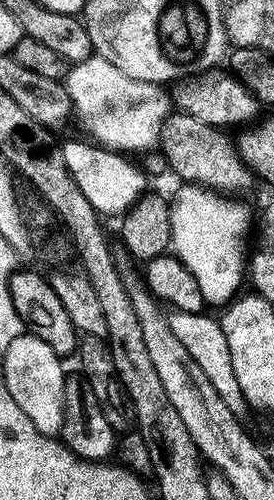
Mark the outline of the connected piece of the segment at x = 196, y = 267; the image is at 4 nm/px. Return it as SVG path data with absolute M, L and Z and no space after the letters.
M189 183L181 187L170 206L170 249L173 256L179 257L184 267L196 275L203 302L225 306L239 292L242 277L244 281L248 273L246 232L250 221L246 218L246 209L234 201L225 201L221 192Z

